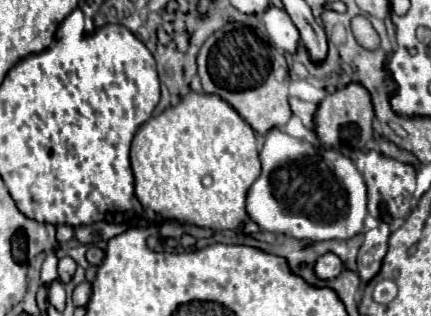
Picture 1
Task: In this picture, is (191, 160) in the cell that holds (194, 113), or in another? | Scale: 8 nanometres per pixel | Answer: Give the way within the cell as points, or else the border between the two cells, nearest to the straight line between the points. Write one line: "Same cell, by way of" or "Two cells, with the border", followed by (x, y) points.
Same cell, by way of (194, 162)

